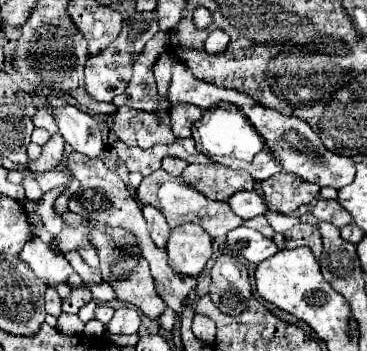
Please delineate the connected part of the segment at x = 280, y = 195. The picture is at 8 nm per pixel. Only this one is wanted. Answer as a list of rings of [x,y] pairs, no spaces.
[[[278,173],[268,177],[266,181],[260,183],[264,201],[270,211],[280,211],[290,215],[296,211],[300,205],[308,205],[318,197],[320,185],[300,181],[292,173]]]

